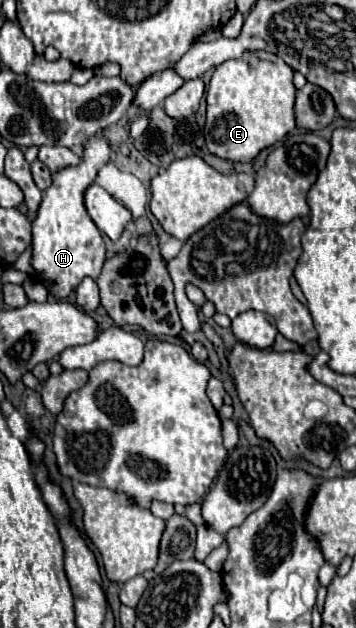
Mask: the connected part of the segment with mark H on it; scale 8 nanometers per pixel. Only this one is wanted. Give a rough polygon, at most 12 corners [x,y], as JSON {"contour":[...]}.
{"contour":[[99,134],[53,174],[33,220],[31,266],[65,300],[97,278],[105,242],[83,192],[111,158]]}

